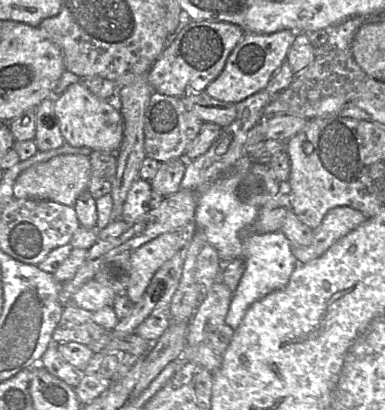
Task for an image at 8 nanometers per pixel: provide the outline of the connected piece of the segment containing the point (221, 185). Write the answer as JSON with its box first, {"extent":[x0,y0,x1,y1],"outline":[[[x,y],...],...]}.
{"extent":[180,90,298,330],"outline":[[[262,90],[236,103],[236,118],[230,125],[221,127],[219,137],[207,152],[195,159],[180,158],[185,164],[180,187],[197,195],[193,221],[197,230],[203,233],[205,243],[211,244],[217,250],[222,263],[237,258],[245,262],[244,272],[232,295],[225,318],[226,324],[234,330],[240,326],[253,303],[286,286],[298,264],[292,253],[292,244],[280,230],[263,234],[252,230],[259,208],[242,202],[237,196],[240,182],[254,163],[244,151],[244,142],[249,130],[264,119],[263,110],[274,96]]]}

